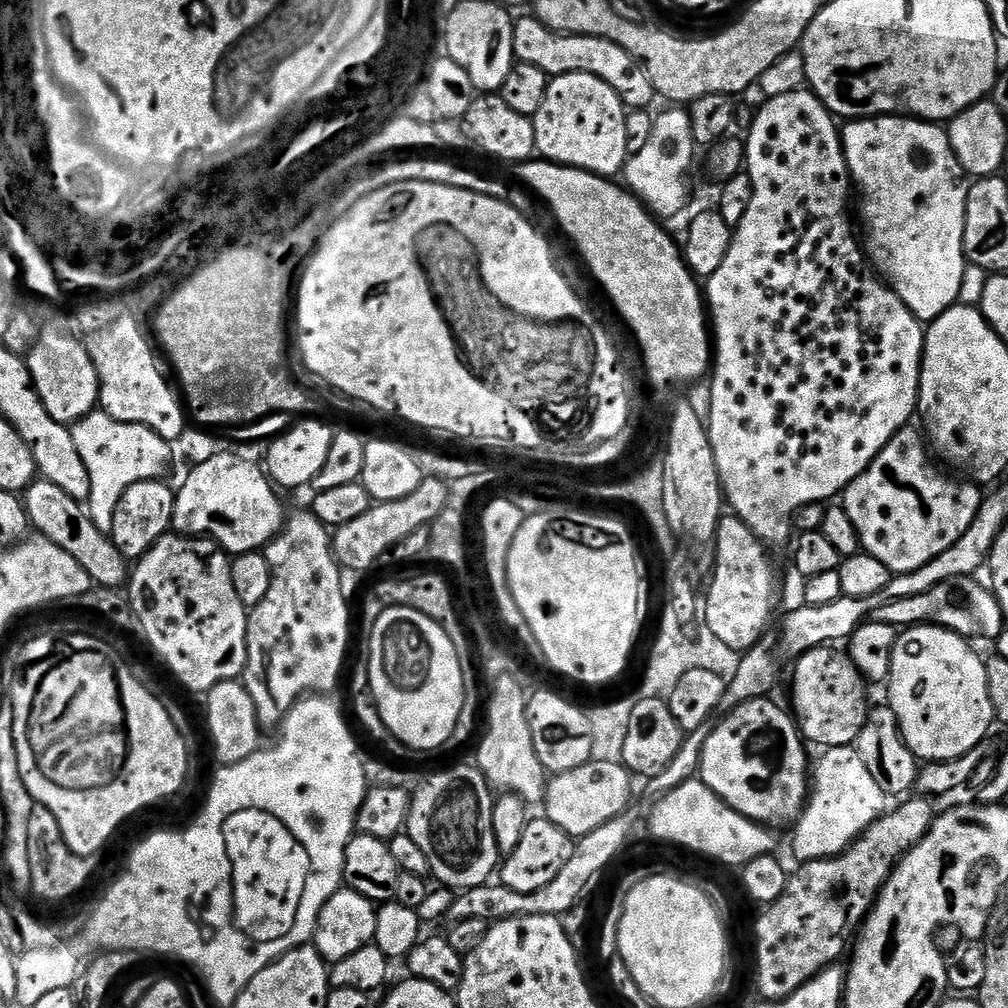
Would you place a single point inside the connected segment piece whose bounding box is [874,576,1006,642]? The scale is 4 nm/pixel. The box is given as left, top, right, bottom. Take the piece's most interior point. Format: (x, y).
(962, 605)

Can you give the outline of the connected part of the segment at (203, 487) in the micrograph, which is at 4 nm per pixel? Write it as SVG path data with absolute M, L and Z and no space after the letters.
M231 451L202 462L180 485L171 531L184 538L207 538L229 557L267 549L285 526L286 511L265 469L260 464L244 462L241 455L231 456Z

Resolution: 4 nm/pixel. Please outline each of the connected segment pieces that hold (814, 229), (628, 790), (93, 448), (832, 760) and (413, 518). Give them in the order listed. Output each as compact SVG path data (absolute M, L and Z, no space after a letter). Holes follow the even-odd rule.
M804 88L792 91L790 94L773 96L764 103L768 104L761 106L760 113L757 114L756 121L753 122L752 129L748 132L748 138L746 137L746 175L754 186L754 198L750 198L750 210L746 210L746 218L742 218L742 222L733 231L730 250L726 250L726 259L723 260L722 266L718 266L718 270L714 270L714 274L707 277L706 280L706 304L710 309L710 328L714 333L714 367L710 372L712 397L708 400L706 427L710 438L710 446L714 450L714 458L720 475L720 487L724 490L727 507L765 546L773 546L772 544L784 544L788 539L789 543L793 539L794 521L801 508L806 507L808 504L831 501L828 500L831 496L839 497L850 482L857 480L872 465L872 460L878 458L878 454L890 442L890 438L894 438L894 434L898 434L904 428L909 427L911 420L908 419L917 415L920 402L920 363L924 360L924 333L926 328L922 321L906 306L906 302L902 302L902 298L898 298L898 294L892 291L891 287L869 267L866 263L865 249L862 247L861 241L859 244L856 241L855 234L852 233L852 220L848 217L848 195L854 192L854 185L852 175L848 173L848 159L844 157L842 132L838 124L836 128L835 122L837 123L837 121L834 119L833 113L825 108L824 103L817 96Z
M596 758L569 772L553 775L548 781L548 793L542 805L546 819L554 822L554 826L566 830L566 834L579 838L598 830L616 816L624 816L628 803L634 800L634 780L623 763L613 760Z
M97 410L76 421L70 428L74 446L90 474L90 494L86 501L88 517L105 534L111 533L115 511L130 486L169 475L173 467L171 443L146 425L127 424ZM167 474L167 475L166 475Z
M830 748L824 757L814 764L814 783L810 788L808 803L803 816L795 825L796 837L792 840L792 852L800 864L815 860L830 860L840 856L880 816L885 815L888 797L878 782L866 769L856 748Z
M425 478L414 494L410 494L398 502L373 503L372 508L366 510L366 514L362 514L362 518L354 518L354 522L346 522L341 528L335 529L332 555L336 557L336 563L345 573L370 571L383 556L389 555L390 549L394 545L401 544L407 536L414 534L414 530L428 528L437 518L443 517L449 507L449 499L450 488L443 479Z

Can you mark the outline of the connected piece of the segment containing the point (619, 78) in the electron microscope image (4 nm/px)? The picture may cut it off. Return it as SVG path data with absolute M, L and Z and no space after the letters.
M528 14L514 23L514 50L519 63L538 66L549 78L562 74L594 74L606 82L622 98L625 109L651 109L652 99L657 99L658 93L652 84L652 77L640 61L635 60L629 52L622 50L614 42L597 36L569 36L563 32L555 32L547 28L535 15Z

